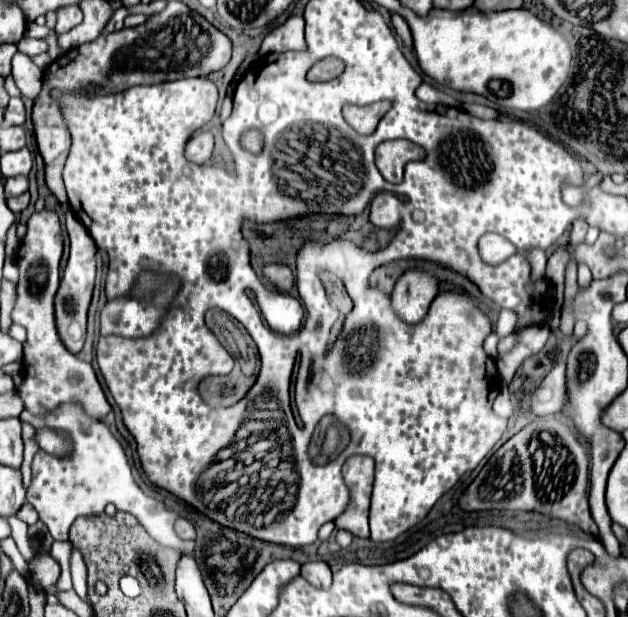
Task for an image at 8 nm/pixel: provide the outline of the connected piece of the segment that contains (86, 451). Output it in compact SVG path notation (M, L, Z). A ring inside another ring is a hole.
M61 404L45 416L35 416L29 410L25 410L21 414L21 420L27 420L35 428L63 428L71 432L71 438L75 442L75 450L69 458L57 458L53 454L45 454L43 450L39 450L33 458L33 482L27 492L27 502L39 512L39 520L49 528L55 540L67 540L69 528L75 522L75 518L101 514L105 506L113 502L117 510L133 514L149 532L149 536L157 540L161 546L181 552L191 550L193 544L183 542L173 528L179 514L143 494L143 490L133 480L131 466L119 440L109 432L109 428L103 422L87 416L79 404Z

